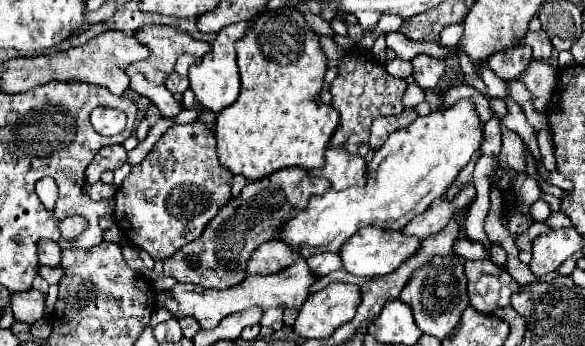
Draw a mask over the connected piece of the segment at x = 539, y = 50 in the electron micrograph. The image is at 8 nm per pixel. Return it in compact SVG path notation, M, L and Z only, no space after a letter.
M543 30L527 32L525 38L521 40L521 44L523 44L523 46L531 46L535 60L549 60L551 54L553 54L551 40L547 40L547 34L545 34Z

